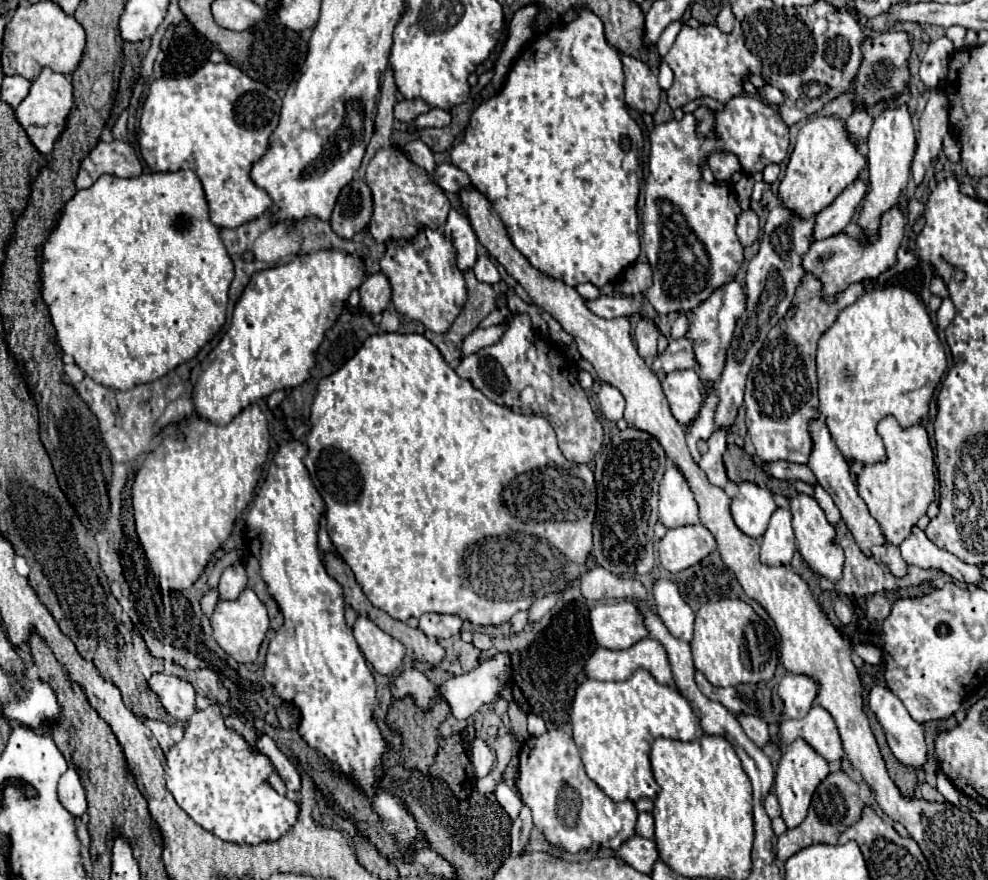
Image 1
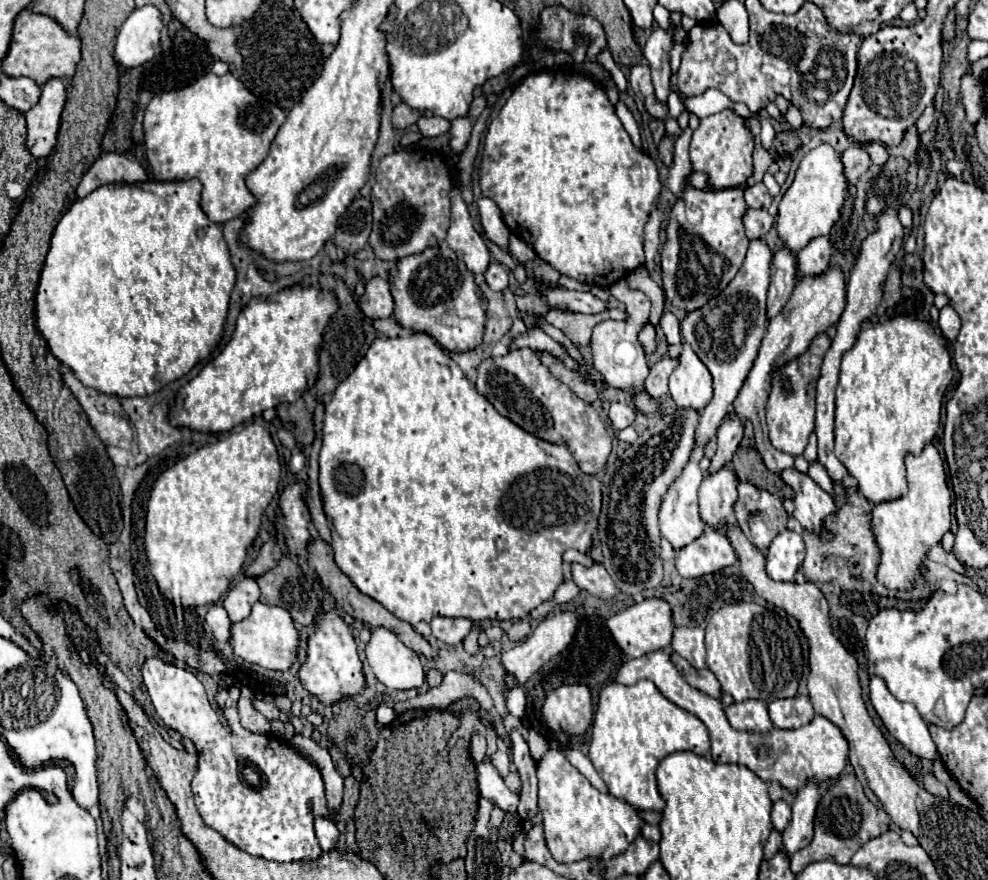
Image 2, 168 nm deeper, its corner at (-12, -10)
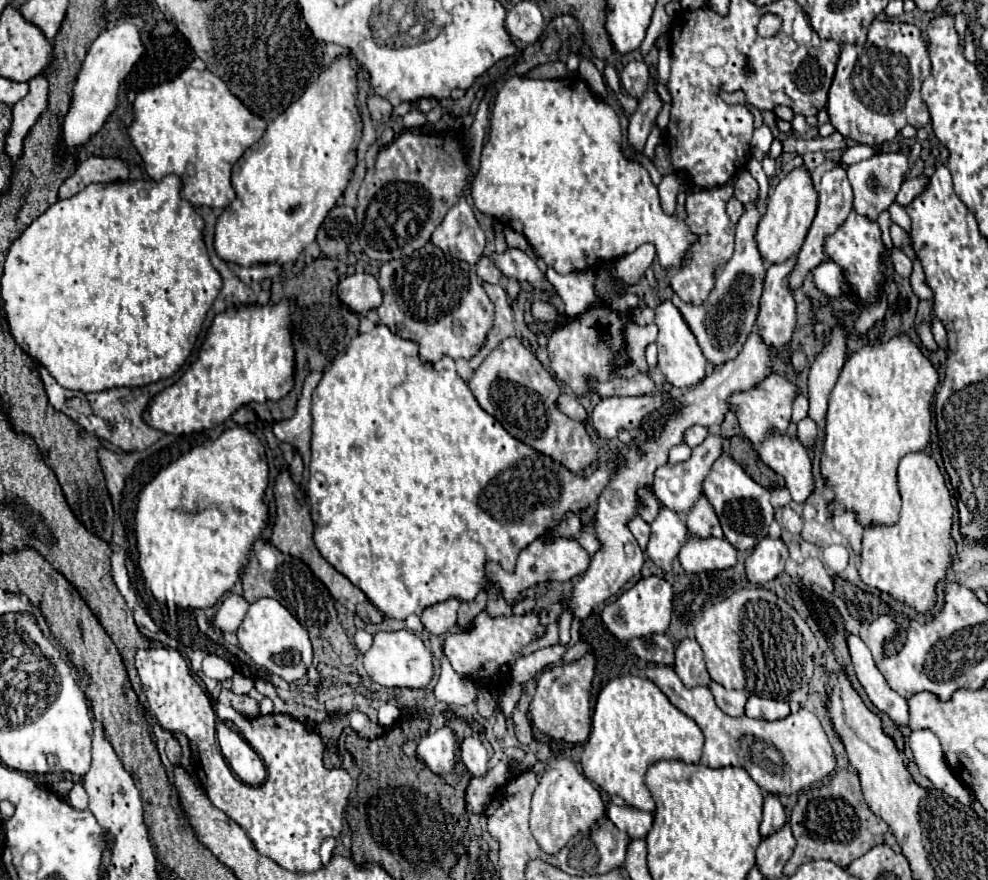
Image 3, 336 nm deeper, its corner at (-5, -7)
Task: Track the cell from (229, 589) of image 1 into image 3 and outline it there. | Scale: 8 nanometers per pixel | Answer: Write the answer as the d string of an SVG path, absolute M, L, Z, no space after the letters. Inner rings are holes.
M229 594L223 604L219 606L217 610L217 616L215 616L215 626L221 630L221 632L237 632L239 624L243 622L245 618L245 612L247 612L249 604L243 596L239 594Z

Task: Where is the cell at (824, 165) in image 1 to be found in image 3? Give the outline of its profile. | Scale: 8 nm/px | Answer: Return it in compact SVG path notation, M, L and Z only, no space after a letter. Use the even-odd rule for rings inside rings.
M795 168L777 184L775 192L769 198L767 210L759 220L755 242L763 260L767 264L779 264L795 256L805 240L805 232L809 230L815 212L817 212L817 192L813 188L811 176L803 168Z

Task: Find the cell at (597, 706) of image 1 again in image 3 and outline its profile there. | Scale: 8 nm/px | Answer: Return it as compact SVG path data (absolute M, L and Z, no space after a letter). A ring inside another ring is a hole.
M629 674L611 680L599 692L591 716L591 734L581 756L581 766L583 774L609 796L617 794L627 806L653 812L655 802L645 786L645 772L649 766L659 760L697 764L701 750L701 728L671 704L655 682Z

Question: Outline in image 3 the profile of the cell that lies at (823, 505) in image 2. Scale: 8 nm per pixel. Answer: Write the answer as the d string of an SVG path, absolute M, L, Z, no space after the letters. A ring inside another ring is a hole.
M771 430L769 436L759 446L759 456L771 470L785 478L785 484L795 502L807 500L807 496L815 488L811 460L797 436Z

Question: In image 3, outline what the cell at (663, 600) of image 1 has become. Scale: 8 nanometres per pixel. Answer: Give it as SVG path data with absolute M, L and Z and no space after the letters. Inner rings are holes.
M683 640L675 652L675 672L687 688L707 686L711 682L705 658L697 640Z

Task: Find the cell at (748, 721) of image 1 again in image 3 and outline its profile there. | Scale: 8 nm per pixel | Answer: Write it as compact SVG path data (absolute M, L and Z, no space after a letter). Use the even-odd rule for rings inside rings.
M713 682L709 684L709 690L715 696L717 706L729 714L729 716L743 716L745 714L745 702L747 702L747 694L745 692L737 692L737 690L725 690L721 688L721 684Z

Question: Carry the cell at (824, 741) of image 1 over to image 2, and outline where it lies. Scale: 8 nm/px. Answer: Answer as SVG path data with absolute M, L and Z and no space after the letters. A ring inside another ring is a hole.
M652 651L652 653L646 653L644 657L630 659L616 673L616 683L620 685L634 685L640 679L650 679L666 699L694 713L708 727L710 741L712 741L712 759L716 763L746 765L762 781L778 781L782 787L786 787L792 793L798 791L808 779L814 779L814 781L836 779L848 765L848 741L844 739L842 731L822 715L816 715L814 721L804 727L772 729L766 735L732 729L720 701L690 687L684 681L684 677L676 671L676 665L672 663L668 651Z

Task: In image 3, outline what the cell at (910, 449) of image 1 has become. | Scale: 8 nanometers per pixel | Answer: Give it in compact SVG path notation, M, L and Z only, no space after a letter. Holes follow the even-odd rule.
M925 452L907 454L899 462L899 492L901 492L901 500L903 500L899 522L893 526L869 526L869 528L865 528L859 576L867 586L891 594L895 600L905 602L917 614L923 616L935 608L935 602L937 602L935 586L937 586L937 582L945 580L947 570L951 568L953 504L951 504L951 494L945 486L945 478L943 478L937 462Z

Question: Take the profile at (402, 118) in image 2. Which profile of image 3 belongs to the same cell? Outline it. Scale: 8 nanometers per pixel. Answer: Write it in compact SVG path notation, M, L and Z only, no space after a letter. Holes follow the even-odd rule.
M369 94L367 96L367 106L369 106L369 112L371 112L371 118L375 124L387 124L389 118L391 118L391 112L393 112L393 106L377 96L377 94Z

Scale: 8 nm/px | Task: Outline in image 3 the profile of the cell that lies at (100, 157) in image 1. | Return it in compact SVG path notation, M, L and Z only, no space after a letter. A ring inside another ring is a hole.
M89 156L85 162L79 162L75 172L61 184L59 198L71 198L91 182L107 184L107 182L127 180L127 176L129 170L123 166L121 160L113 160L113 158L105 160L105 158Z

